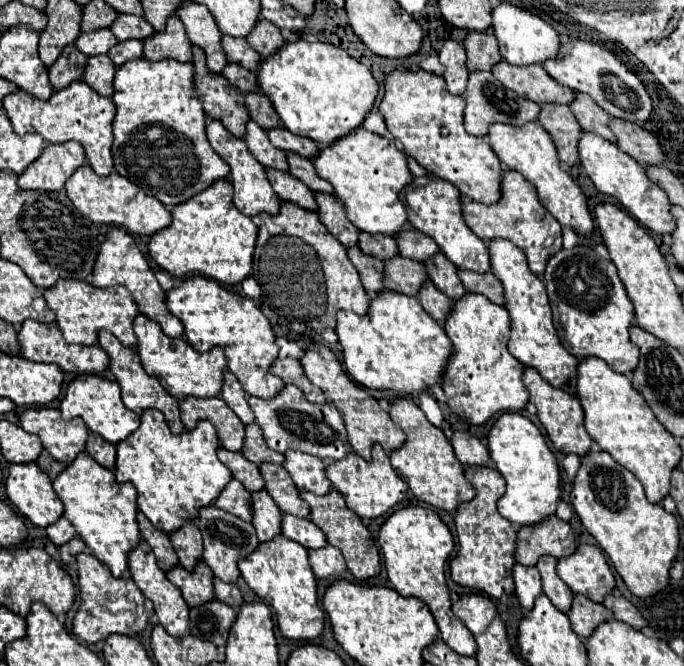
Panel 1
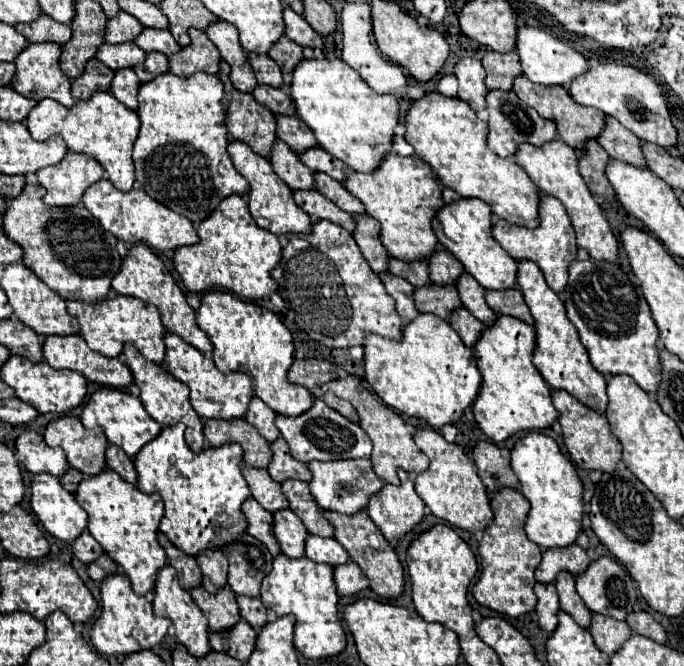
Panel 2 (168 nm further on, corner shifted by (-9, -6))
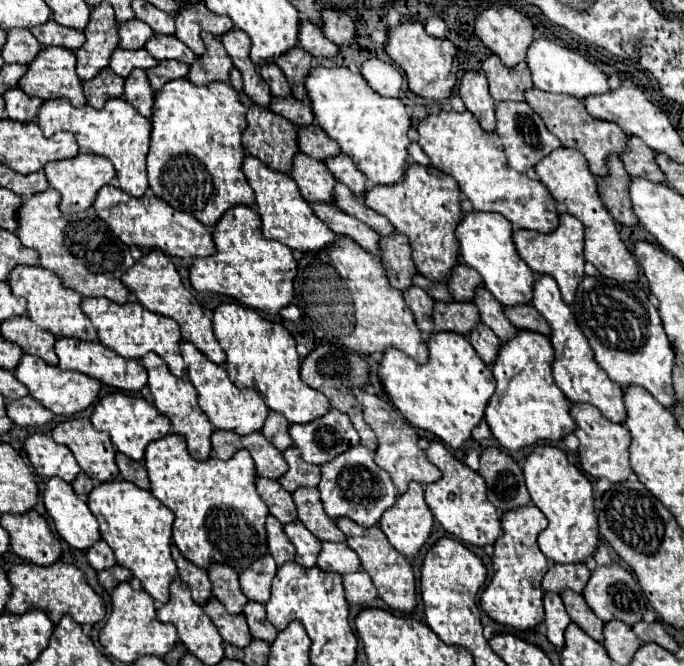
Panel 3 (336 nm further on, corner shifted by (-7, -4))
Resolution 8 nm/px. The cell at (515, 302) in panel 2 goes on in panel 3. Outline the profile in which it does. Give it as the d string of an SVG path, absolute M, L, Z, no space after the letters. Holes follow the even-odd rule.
M515 305L515 309L503 309L503 313L517 329L537 331L541 335L551 333L547 321L537 313L537 309L533 305Z

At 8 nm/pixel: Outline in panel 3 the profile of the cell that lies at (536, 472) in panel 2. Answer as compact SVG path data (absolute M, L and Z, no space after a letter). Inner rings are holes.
M537 445L525 457L523 477L531 501L547 517L549 525L537 537L543 555L555 563L583 563L597 547L599 531L597 517L593 515L593 493L589 479L569 463L567 455L553 445Z

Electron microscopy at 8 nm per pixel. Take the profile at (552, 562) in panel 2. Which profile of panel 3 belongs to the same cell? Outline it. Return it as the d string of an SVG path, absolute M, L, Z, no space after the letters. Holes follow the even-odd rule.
M579 563L579 565L551 565L549 571L545 573L543 581L541 581L541 587L545 591L553 591L553 593L561 593L563 589L573 589L577 593L583 591L583 587L587 585L589 581L589 575L591 571L587 569L585 563Z

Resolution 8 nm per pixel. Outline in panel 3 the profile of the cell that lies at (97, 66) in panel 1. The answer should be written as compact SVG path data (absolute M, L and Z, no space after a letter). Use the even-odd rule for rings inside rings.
M135 69L135 73L131 73L131 77L125 79L123 99L129 105L133 105L143 117L151 117L153 95L155 95L155 91L149 87L149 81L147 81L147 75L143 69Z

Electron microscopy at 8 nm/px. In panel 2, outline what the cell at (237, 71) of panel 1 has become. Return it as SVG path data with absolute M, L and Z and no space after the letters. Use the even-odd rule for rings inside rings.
M259 85L253 91L253 97L257 99L257 103L269 107L269 111L273 111L273 113L295 115L295 105L293 105L293 99L291 99L287 87L285 89L273 89L273 87Z

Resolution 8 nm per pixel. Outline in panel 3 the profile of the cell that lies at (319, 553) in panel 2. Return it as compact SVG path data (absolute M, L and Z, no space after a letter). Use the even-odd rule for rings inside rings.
M323 543L319 557L317 557L317 567L323 571L335 571L335 573L353 573L361 567L359 557L353 549L349 549L345 543Z

